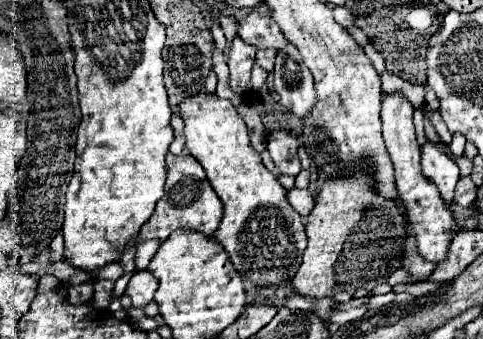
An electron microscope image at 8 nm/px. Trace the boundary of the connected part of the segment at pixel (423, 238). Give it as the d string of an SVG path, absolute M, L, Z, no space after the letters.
M385 94L383 96L383 106L381 106L381 122L383 122L383 138L387 152L393 160L395 166L395 180L397 180L397 190L401 196L403 208L407 208L407 218L409 224L413 226L417 234L417 244L419 244L419 254L425 256L429 262L443 262L449 252L449 228L453 222L453 216L449 214L449 208L437 194L437 188L425 180L421 172L421 152L415 140L415 126L413 126L413 106L403 94Z

